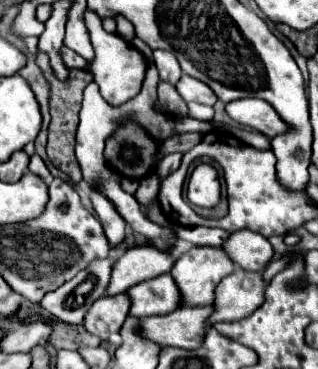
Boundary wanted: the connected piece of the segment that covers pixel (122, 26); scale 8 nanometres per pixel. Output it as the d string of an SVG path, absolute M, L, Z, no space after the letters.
M116 17L116 23L118 23L118 35L122 35L126 41L132 43L132 39L134 39L134 27L130 25L130 21L124 19L124 17Z

